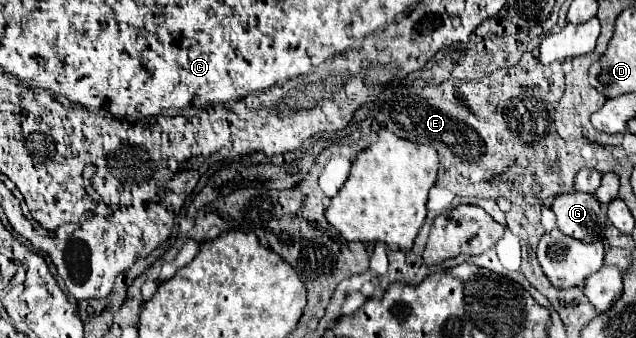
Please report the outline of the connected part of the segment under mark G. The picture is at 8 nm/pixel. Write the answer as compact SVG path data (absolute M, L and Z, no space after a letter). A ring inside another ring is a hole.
M589 193L557 195L551 209L557 215L559 229L579 241L597 241L603 237L606 216L600 203Z

